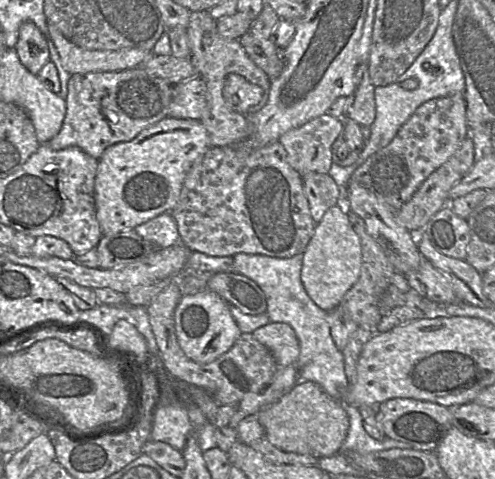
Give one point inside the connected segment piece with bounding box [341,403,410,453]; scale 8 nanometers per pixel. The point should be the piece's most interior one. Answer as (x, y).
(358, 440)

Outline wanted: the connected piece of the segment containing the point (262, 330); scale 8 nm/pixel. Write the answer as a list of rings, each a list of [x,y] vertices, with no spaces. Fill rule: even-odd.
[[[270,322],[256,329],[252,335],[271,352],[279,367],[295,365],[297,362],[299,341],[288,324]]]

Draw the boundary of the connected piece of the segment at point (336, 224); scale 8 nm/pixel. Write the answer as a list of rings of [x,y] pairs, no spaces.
[[[338,206],[329,208],[316,224],[302,255],[301,281],[308,296],[322,310],[333,311],[358,280],[362,264],[360,238],[353,229],[347,212]]]

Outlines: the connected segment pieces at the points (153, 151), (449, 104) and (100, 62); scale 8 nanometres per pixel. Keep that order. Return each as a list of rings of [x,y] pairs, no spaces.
[[[166,116],[127,142],[109,146],[98,160],[94,183],[97,219],[102,235],[114,235],[170,212],[175,207],[186,176],[211,148],[200,120]]]
[[[463,94],[428,100],[414,111],[387,146],[368,157],[355,170],[350,183],[364,187],[389,209],[398,212],[429,175],[458,150],[468,135]]]
[[[47,21],[48,40],[54,44],[63,68],[71,75],[88,72],[122,71],[140,67],[152,54],[139,48],[89,50],[68,40]]]

